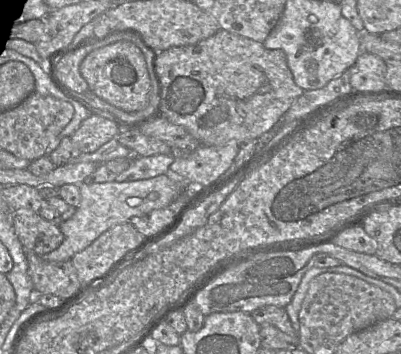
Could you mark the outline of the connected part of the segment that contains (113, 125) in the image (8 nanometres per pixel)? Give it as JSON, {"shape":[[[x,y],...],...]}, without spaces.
{"shape":[[[92,114],[82,121],[70,139],[80,153],[92,153],[111,139],[116,138],[120,128],[116,119],[109,120]]]}

